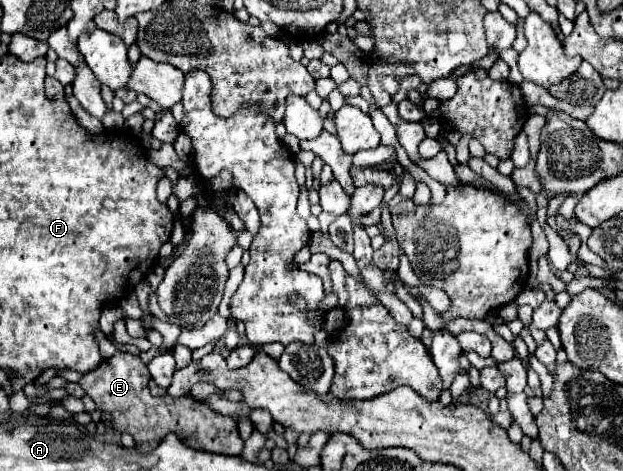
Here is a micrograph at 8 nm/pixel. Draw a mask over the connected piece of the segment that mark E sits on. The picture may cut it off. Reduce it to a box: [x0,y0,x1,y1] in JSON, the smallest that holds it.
[79,351,243,455]

